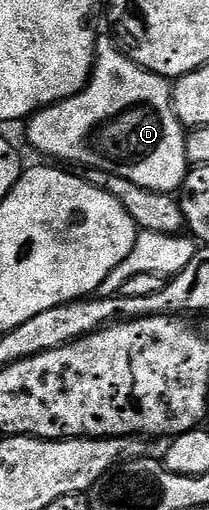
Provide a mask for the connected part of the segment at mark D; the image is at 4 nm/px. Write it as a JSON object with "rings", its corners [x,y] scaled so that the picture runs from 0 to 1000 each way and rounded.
{"rings":[[[478,80],[455,92],[455,131],[435,135],[435,153],[397,176],[153,224],[124,241],[129,271],[158,292],[191,294],[225,308],[211,312],[258,314],[282,322],[344,318],[416,333],[522,337],[598,353],[636,353],[636,361],[675,361],[675,369],[818,380],[871,365],[904,331],[885,298],[895,263],[837,224],[818,173],[823,163],[804,155],[670,133],[545,80]]]}

